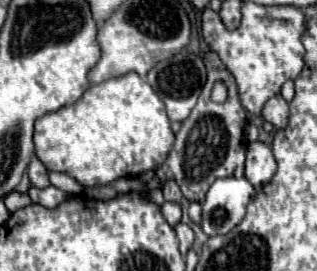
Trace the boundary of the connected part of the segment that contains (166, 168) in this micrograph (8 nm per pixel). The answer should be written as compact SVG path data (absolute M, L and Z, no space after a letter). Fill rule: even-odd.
M208 51L204 57L204 65L208 71L208 81L202 89L202 95L196 103L196 107L190 111L190 117L182 121L182 129L176 133L174 145L168 153L168 159L156 169L156 175L162 181L174 179L182 195L190 201L202 203L206 197L206 191L210 185L220 177L242 177L244 175L244 155L246 155L246 111L240 105L238 89L234 83L234 77L226 71L220 57L214 51ZM216 81L222 81L228 89L228 99L224 103L214 103L210 93Z

